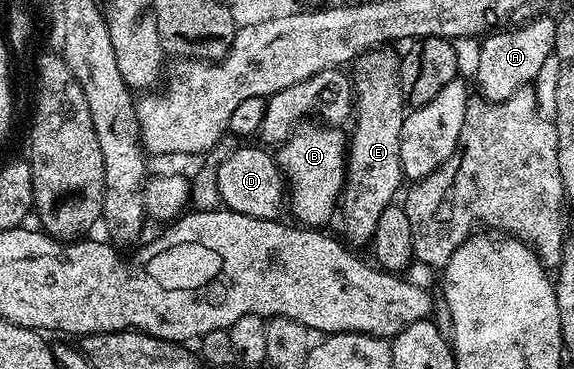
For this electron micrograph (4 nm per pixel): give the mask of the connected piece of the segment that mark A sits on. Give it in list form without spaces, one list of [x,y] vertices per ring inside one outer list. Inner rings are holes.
[[[539,18],[511,32],[494,31],[480,41],[477,58],[477,86],[486,101],[503,102],[509,96],[534,83],[547,58],[554,55],[556,19]]]

